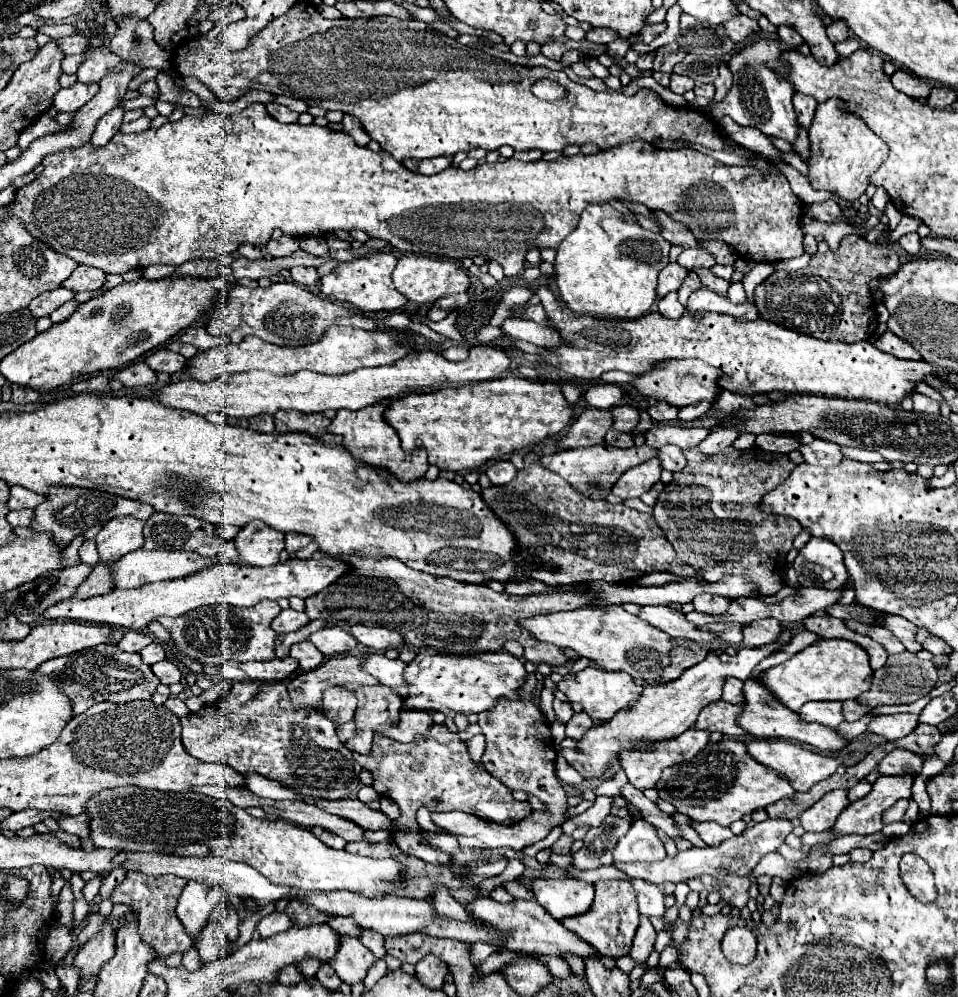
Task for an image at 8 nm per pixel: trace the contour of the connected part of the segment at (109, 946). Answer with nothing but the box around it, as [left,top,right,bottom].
[74,922,116,980]

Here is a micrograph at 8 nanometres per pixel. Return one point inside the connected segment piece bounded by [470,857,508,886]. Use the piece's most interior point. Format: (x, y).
(479, 873)

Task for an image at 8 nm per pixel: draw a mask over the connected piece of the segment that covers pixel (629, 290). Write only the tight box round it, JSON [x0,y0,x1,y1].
[554,204,670,318]

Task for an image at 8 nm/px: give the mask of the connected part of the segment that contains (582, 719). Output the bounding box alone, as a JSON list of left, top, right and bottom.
[566,714,594,740]

